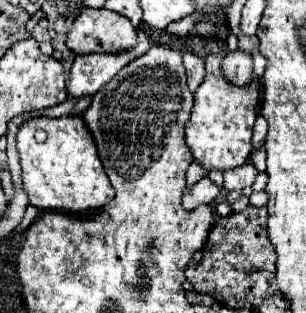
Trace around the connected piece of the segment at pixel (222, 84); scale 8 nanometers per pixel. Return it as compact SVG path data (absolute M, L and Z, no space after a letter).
M209 54L205 60L207 74L205 82L195 94L195 106L187 122L187 146L193 152L195 162L199 162L205 172L209 170L233 170L245 164L251 156L251 132L257 118L259 86L251 82L247 88L237 88L221 76L221 56Z

